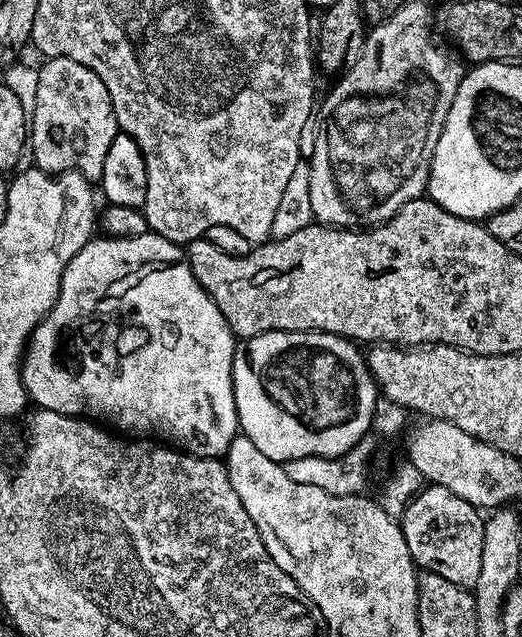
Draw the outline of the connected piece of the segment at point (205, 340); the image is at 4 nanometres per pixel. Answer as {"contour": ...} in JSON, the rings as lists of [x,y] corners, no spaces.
{"contour":[[[150,232],[132,238],[92,237],[91,241],[85,244],[85,248],[81,248],[81,252],[77,252],[77,256],[69,260],[53,308],[31,333],[30,343],[23,355],[23,383],[28,399],[40,410],[86,416],[91,420],[104,418],[108,427],[124,435],[138,436],[143,440],[162,440],[188,454],[196,454],[198,458],[222,459],[231,441],[240,433],[231,375],[237,339],[232,334],[225,316],[221,316],[217,304],[213,304],[205,288],[201,288],[197,276],[193,276],[186,253],[175,254],[175,250],[176,243]]]}

